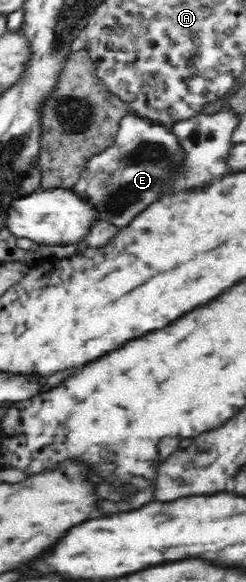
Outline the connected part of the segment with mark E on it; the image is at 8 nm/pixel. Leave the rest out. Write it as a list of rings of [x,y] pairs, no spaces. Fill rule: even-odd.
[[[130,113],[121,119],[114,143],[86,162],[71,191],[94,208],[98,220],[125,226],[134,215],[156,201],[160,193],[166,192],[179,173],[178,169],[187,166],[184,161],[186,150],[172,130],[162,123]]]

